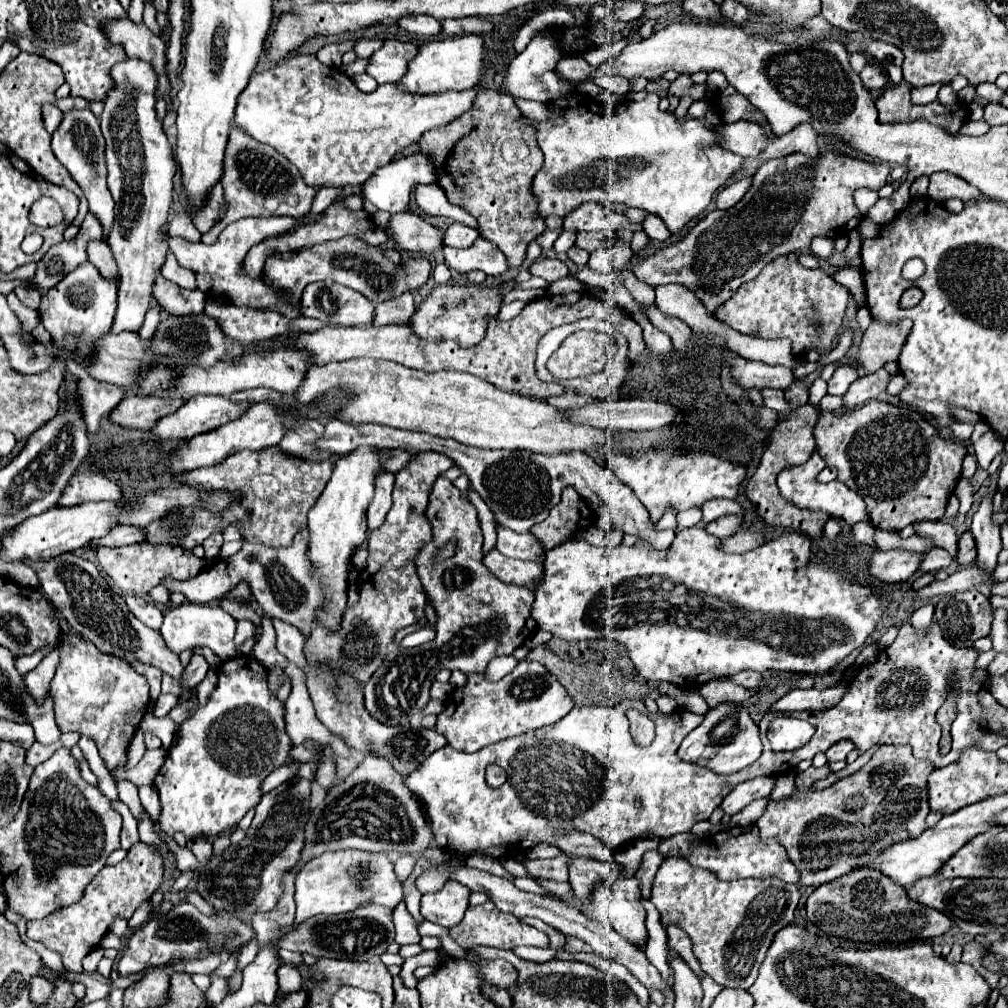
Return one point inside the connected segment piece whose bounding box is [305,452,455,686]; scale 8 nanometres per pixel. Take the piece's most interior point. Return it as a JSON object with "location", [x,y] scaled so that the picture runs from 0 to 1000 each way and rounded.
{"location":[389,592]}

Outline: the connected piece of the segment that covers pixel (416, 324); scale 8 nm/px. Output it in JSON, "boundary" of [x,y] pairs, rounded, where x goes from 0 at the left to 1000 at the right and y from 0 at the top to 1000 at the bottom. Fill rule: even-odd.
{"boundary":[[[438,282],[432,284],[430,290],[422,300],[414,304],[408,313],[408,327],[420,337],[436,339],[436,337],[449,337],[459,345],[467,345],[481,335],[483,315],[491,315],[495,312],[499,300],[497,284],[493,282]]]}

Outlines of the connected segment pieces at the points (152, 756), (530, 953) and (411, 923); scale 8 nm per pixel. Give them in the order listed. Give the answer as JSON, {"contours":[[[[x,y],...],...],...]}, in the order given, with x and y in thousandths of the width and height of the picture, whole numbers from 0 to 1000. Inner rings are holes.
{"contours":[[[[158,742],[158,744],[146,744],[144,750],[140,752],[140,756],[136,760],[132,760],[130,764],[126,764],[124,760],[112,762],[110,770],[114,774],[128,774],[128,776],[132,776],[136,780],[140,780],[140,778],[152,778],[154,768],[162,760],[162,754],[164,754],[164,744],[162,742]]],[[[511,940],[509,942],[515,950],[519,952],[529,952],[533,956],[539,956],[539,954],[547,954],[551,952],[553,944],[547,942],[547,940]]],[[[400,895],[390,903],[390,915],[392,915],[392,925],[394,925],[394,931],[392,931],[394,937],[414,937],[416,935],[418,929],[412,923],[414,919],[412,911],[404,905]]]]}

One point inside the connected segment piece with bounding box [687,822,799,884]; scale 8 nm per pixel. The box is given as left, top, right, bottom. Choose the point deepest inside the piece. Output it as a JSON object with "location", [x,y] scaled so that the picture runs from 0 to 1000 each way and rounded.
{"location":[736,846]}

